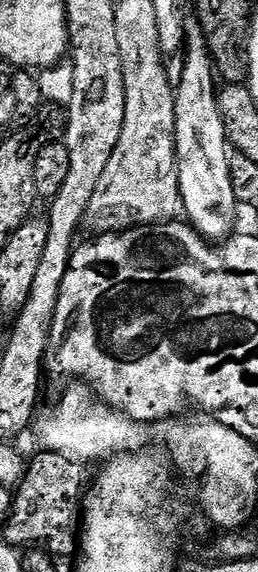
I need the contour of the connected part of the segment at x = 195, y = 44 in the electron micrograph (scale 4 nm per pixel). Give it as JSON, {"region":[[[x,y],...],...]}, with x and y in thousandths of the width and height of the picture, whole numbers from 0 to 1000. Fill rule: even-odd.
{"region":[[[733,33],[713,38],[717,58],[709,72],[717,77],[717,100],[709,100],[705,131],[674,157],[678,215],[663,238],[671,262],[678,266],[678,283],[690,302],[690,327],[698,341],[721,365],[721,385],[767,409],[810,421],[857,421],[891,413],[891,407],[926,367],[926,353],[907,341],[907,329],[895,327],[888,295],[888,260],[872,224],[864,222],[857,203],[849,201],[837,175],[833,149],[826,156],[826,135],[833,142],[833,115],[810,96],[795,59],[779,51],[775,38]]]}

